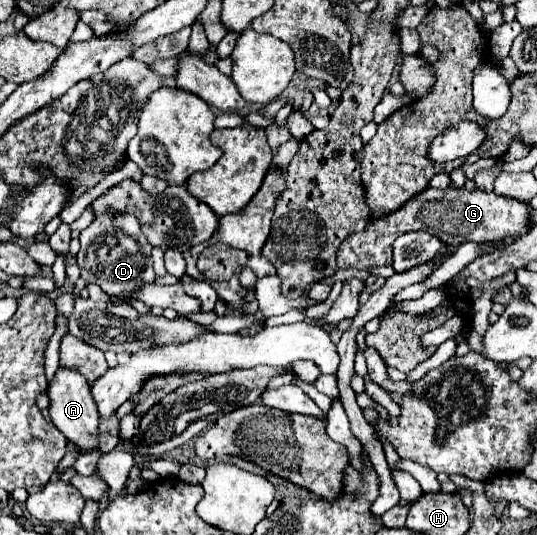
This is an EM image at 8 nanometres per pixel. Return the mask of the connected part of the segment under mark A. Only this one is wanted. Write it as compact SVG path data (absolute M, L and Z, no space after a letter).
M58 368L54 380L48 386L50 396L50 416L54 426L76 446L82 448L82 452L96 452L100 448L100 416L98 408L94 404L94 398L90 396L90 386L86 380L82 380L82 374L76 370Z

